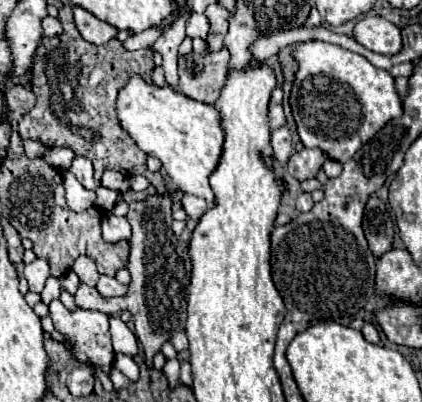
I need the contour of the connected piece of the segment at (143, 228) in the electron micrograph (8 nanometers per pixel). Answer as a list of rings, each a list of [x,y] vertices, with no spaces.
[[[152,194],[144,200],[130,202],[126,220],[132,226],[130,240],[130,260],[128,270],[132,274],[130,290],[124,298],[104,298],[96,288],[80,284],[76,292],[76,306],[82,310],[98,310],[108,316],[118,310],[128,310],[136,322],[136,338],[144,346],[146,364],[152,366],[152,356],[162,348],[172,334],[184,330],[186,322],[186,304],[188,304],[188,286],[190,286],[190,256],[182,248],[180,240],[172,232],[172,198],[170,194],[158,196]]]

